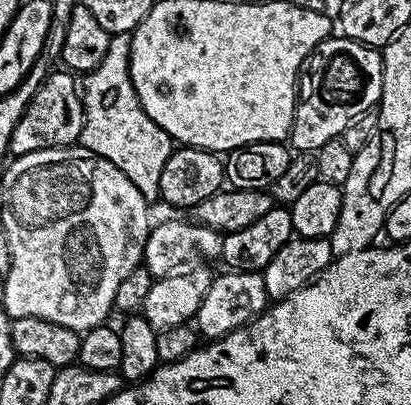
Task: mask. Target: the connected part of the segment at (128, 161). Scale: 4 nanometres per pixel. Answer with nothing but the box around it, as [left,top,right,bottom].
[81,32,173,202]

